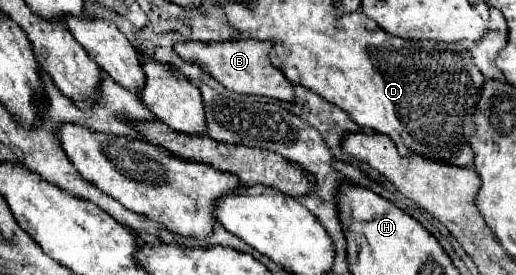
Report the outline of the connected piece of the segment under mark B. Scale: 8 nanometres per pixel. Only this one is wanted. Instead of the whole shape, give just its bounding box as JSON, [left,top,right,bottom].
[173,38,293,102]

